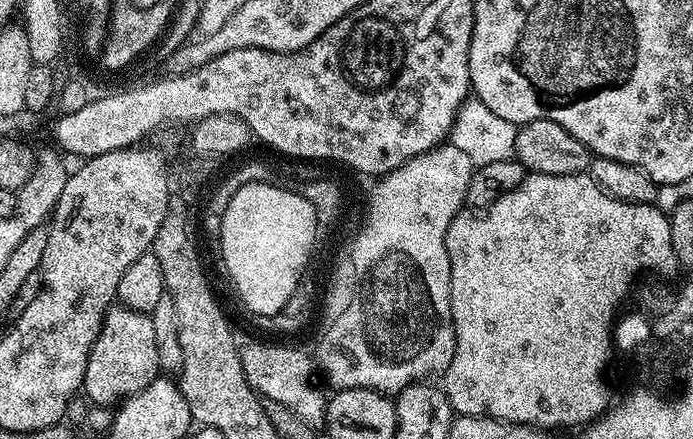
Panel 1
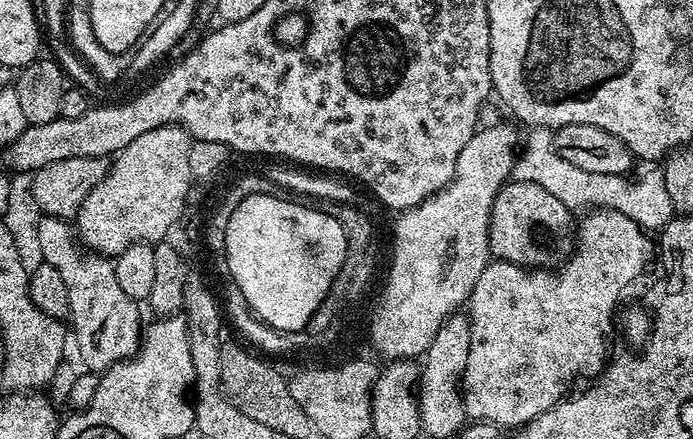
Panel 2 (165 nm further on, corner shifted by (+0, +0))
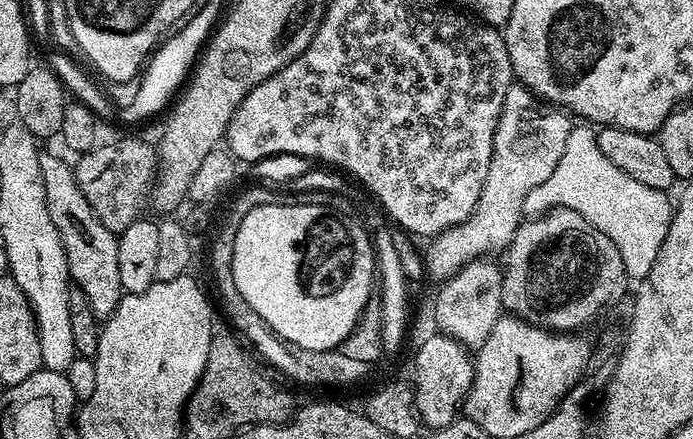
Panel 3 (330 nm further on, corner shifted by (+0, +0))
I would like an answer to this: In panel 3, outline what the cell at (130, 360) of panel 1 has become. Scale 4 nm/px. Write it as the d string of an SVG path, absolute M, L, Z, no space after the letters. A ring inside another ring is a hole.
M41 155L42 182L46 186L46 206L60 235L66 254L71 283L82 290L97 318L107 318L125 295L122 278L118 278L117 233L102 224L75 180L73 165L60 156Z

